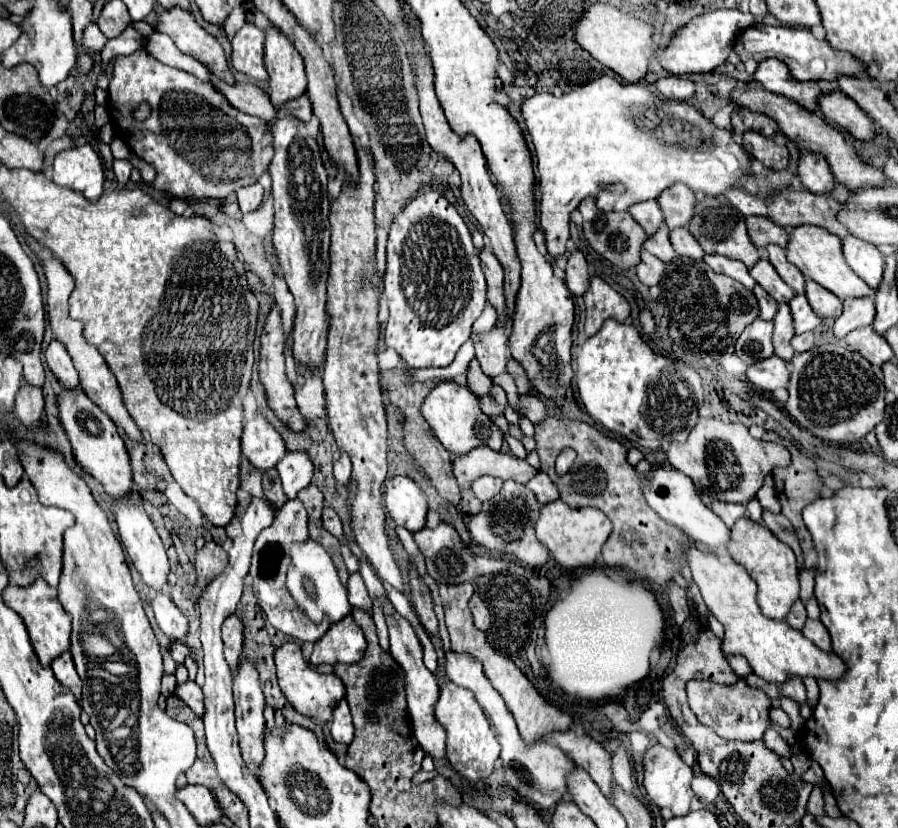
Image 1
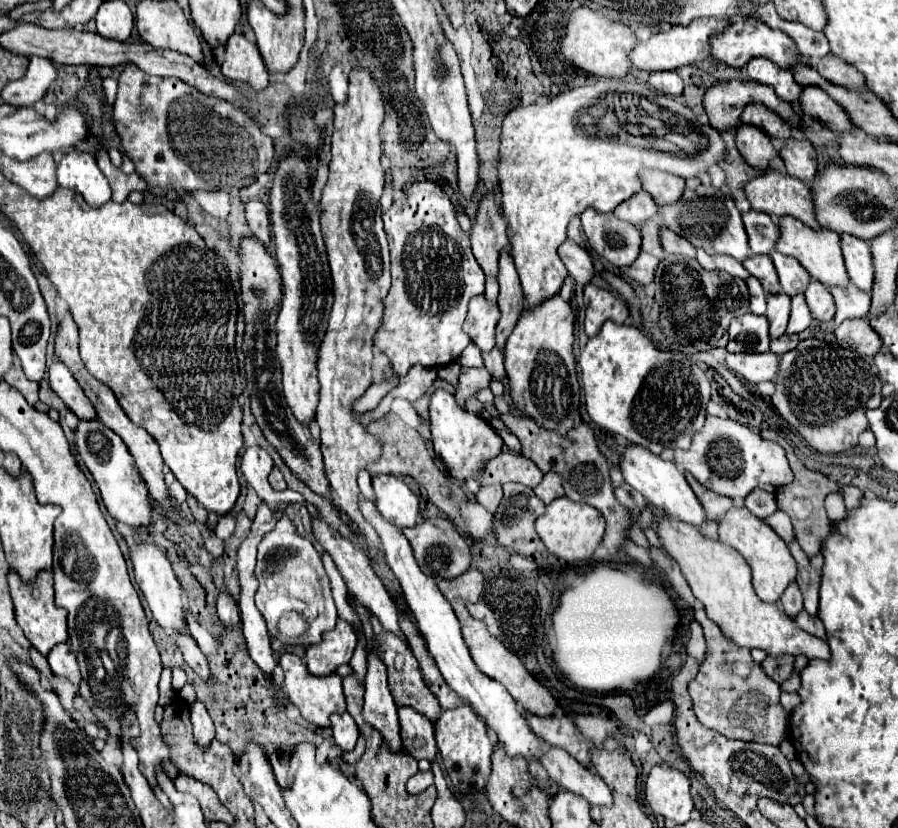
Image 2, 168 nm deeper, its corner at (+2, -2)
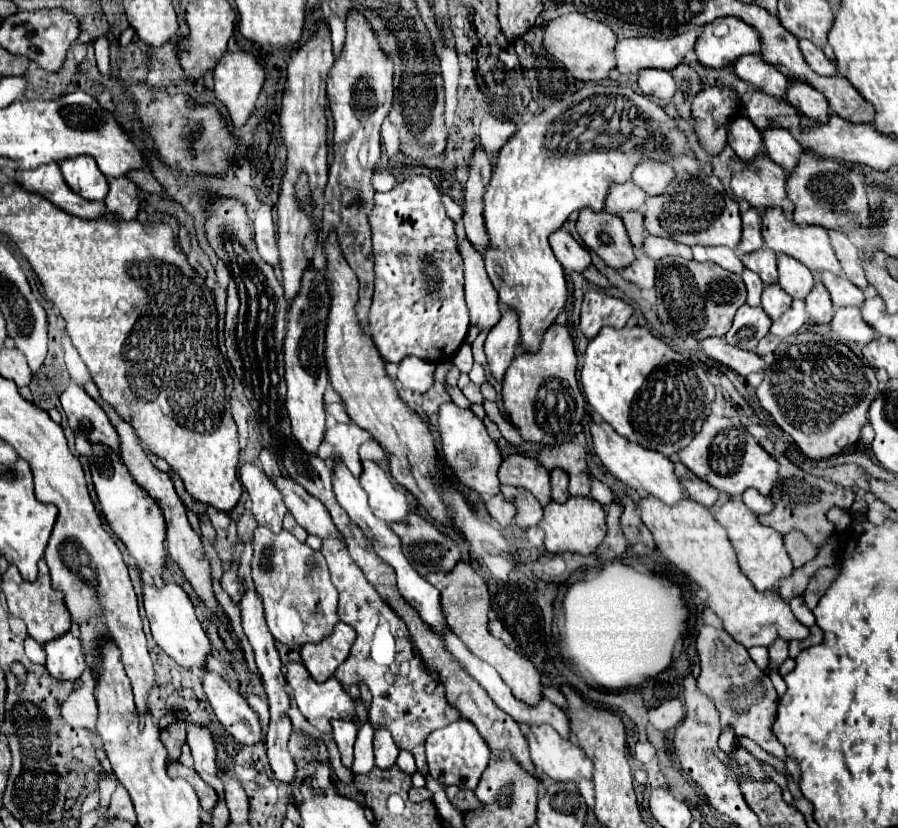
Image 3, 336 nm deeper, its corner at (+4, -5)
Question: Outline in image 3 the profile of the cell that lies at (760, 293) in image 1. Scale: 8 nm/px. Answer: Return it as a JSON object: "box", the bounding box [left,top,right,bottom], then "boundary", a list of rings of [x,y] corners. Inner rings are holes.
{"box":[742,270,764,306],"boundary":[[[744,270],[742,280],[744,280],[746,290],[748,290],[748,304],[750,306],[760,306],[760,294],[762,294],[762,288],[764,288],[760,276],[752,270]]]}

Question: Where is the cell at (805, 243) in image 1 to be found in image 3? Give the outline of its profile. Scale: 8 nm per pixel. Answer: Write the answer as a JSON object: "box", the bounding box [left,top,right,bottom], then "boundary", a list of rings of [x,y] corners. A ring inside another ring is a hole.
{"box":[762,208,842,274],"boundary":[[[766,208],[764,216],[762,216],[762,236],[768,248],[772,248],[774,252],[782,252],[788,254],[796,260],[800,260],[804,266],[808,266],[812,272],[834,272],[834,274],[842,274],[840,262],[834,254],[834,248],[830,246],[830,236],[828,230],[822,226],[798,226],[790,220],[784,218],[782,210],[778,208]]]}

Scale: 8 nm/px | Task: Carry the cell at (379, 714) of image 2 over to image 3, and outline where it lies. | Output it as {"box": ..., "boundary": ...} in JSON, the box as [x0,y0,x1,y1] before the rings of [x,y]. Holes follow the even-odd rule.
{"box":[374,726,400,768],"boundary":[[[380,726],[374,730],[374,756],[378,768],[390,768],[398,758],[400,748],[396,746],[390,730],[386,726]]]}

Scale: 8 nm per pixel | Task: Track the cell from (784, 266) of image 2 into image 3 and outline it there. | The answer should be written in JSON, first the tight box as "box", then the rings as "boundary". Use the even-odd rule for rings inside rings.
{"box":[778,254,814,298],"boundary":[[[778,254],[778,274],[780,274],[780,288],[788,292],[792,298],[806,298],[806,294],[814,286],[812,272],[798,260]]]}

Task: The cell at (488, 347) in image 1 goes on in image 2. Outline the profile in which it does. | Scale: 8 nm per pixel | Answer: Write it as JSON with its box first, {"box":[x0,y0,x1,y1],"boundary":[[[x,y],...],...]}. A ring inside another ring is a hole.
{"box":[464,295,500,351],"boundary":[[[482,295],[470,299],[470,309],[464,321],[464,331],[480,347],[480,351],[490,351],[494,347],[494,329],[500,319],[500,309],[496,303]]]}

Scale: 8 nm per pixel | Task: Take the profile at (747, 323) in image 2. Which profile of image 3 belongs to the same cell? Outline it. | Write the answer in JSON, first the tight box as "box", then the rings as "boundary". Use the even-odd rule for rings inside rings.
{"box":[726,304,772,350],"boundary":[[[748,304],[740,306],[730,332],[726,334],[726,342],[730,346],[738,346],[742,350],[756,350],[758,342],[770,332],[772,320],[766,316],[762,308],[752,308]]]}

